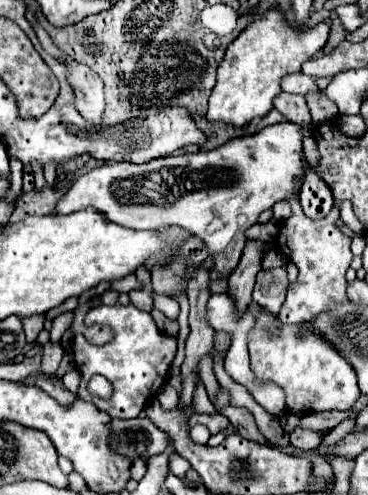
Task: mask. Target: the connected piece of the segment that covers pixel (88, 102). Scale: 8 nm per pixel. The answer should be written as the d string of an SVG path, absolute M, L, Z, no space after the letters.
M66 60L70 70L70 84L76 92L76 110L86 118L90 124L100 126L104 114L104 86L102 78L94 74L88 66L78 64L74 60Z

